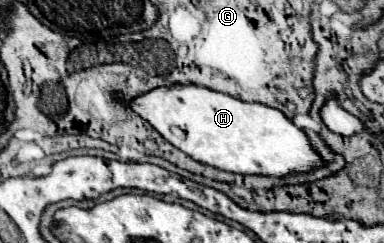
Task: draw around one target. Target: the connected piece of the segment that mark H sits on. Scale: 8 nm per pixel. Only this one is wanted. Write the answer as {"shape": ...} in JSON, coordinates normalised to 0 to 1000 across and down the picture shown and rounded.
{"shape":[[[469,337],[406,354],[344,412],[307,412],[406,527],[448,601],[469,609],[495,650],[573,700],[750,724],[760,708],[807,708],[833,683],[833,642],[813,617],[802,560],[729,453],[688,428],[651,428],[536,354]]]}

